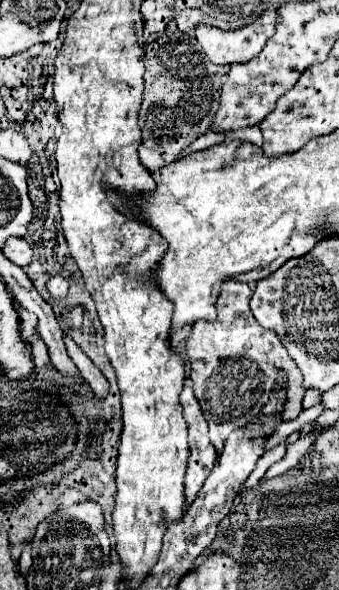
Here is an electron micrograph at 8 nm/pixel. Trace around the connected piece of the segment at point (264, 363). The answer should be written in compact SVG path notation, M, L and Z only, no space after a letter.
M227 280L221 286L221 296L217 300L217 318L207 322L199 320L193 324L193 332L187 338L187 354L191 358L191 380L193 380L193 390L195 398L201 404L203 416L209 424L209 438L217 450L223 450L223 438L231 434L231 430L237 430L239 426L247 426L251 418L259 412L259 406L267 402L267 394L275 388L275 374L279 370L287 370L287 376L291 378L291 386L287 386L287 410L283 410L283 420L295 420L299 412L303 410L303 386L301 386L301 374L299 368L295 368L295 362L291 362L285 346L281 344L279 336L273 330L267 330L259 326L259 322L253 318L249 310L249 300L253 296L253 286L239 282L239 280Z

